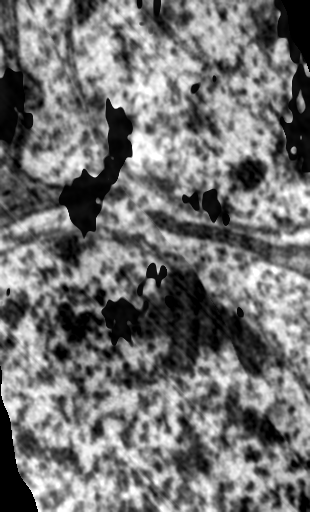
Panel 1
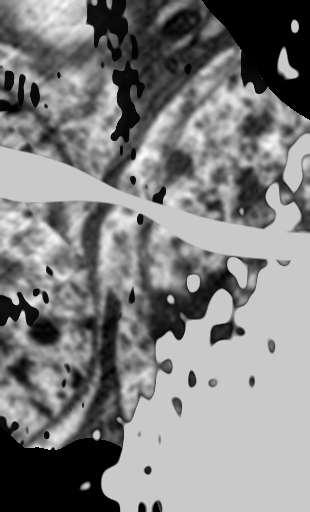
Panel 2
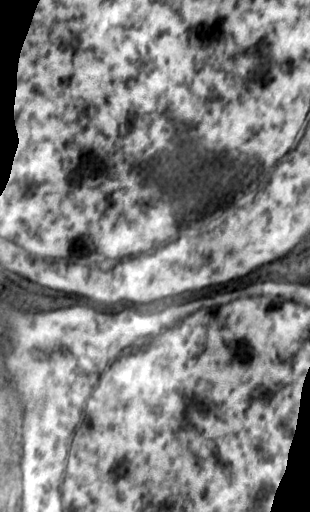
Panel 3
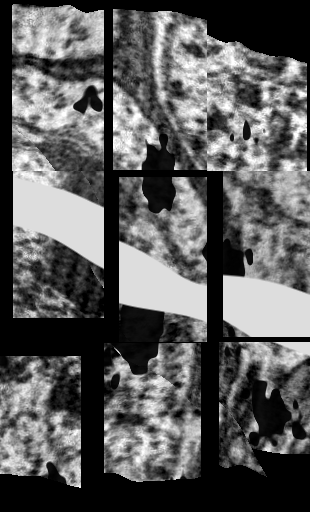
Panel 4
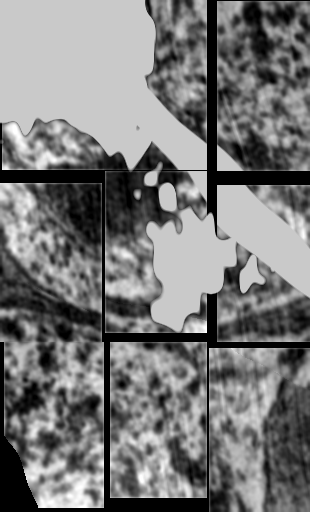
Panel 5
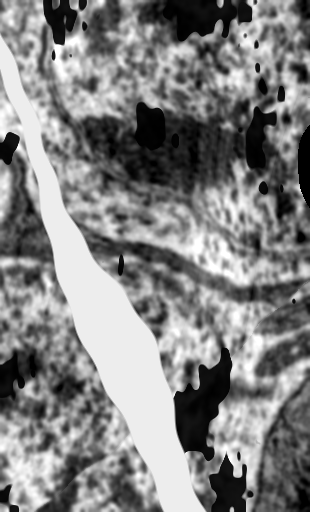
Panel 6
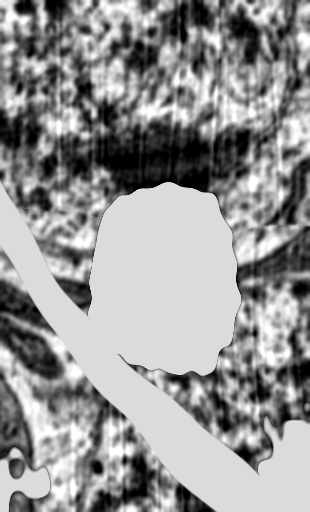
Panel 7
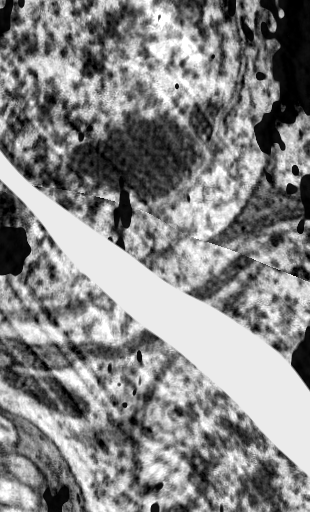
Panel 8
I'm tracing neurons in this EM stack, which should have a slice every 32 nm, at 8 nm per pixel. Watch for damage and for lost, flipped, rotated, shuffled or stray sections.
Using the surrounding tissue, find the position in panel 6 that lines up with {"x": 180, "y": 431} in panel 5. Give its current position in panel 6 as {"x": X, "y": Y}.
{"x": 130, "y": 465}

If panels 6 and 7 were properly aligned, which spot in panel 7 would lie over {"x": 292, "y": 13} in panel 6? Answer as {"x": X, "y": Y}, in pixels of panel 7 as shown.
{"x": 68, "y": 15}

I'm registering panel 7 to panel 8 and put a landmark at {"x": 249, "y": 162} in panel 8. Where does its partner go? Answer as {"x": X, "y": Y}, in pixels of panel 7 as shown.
{"x": 271, "y": 192}

